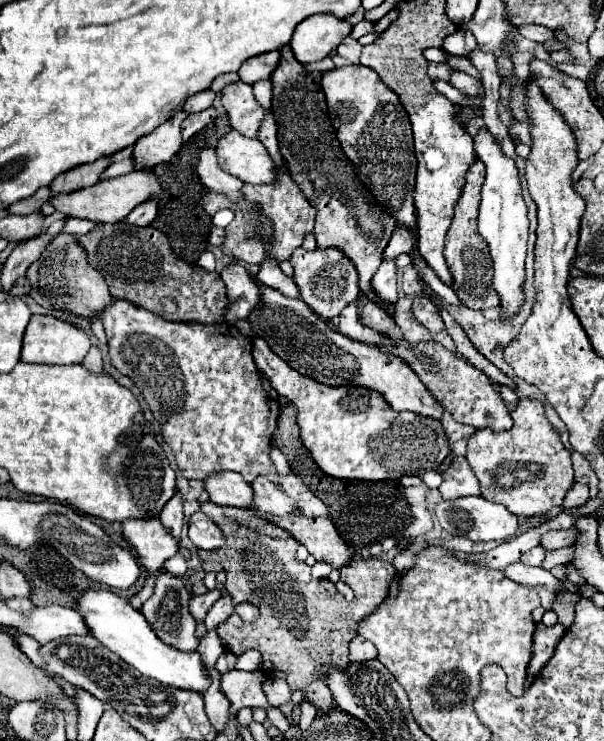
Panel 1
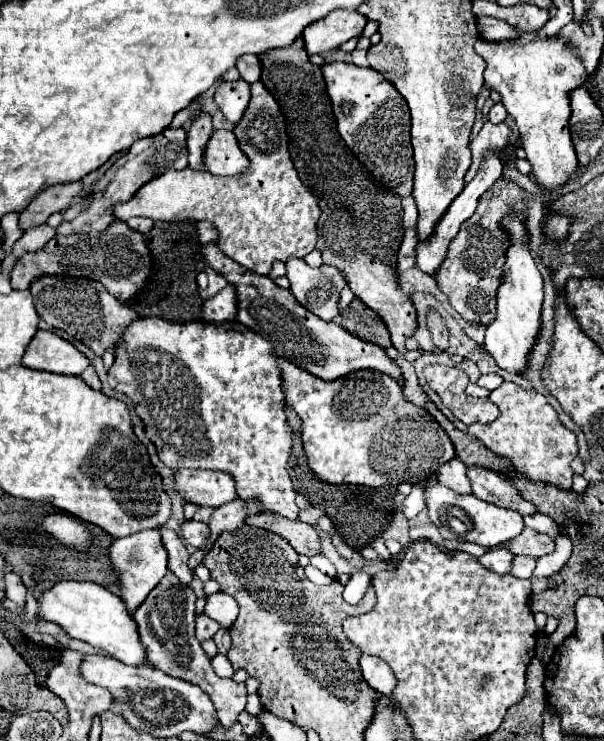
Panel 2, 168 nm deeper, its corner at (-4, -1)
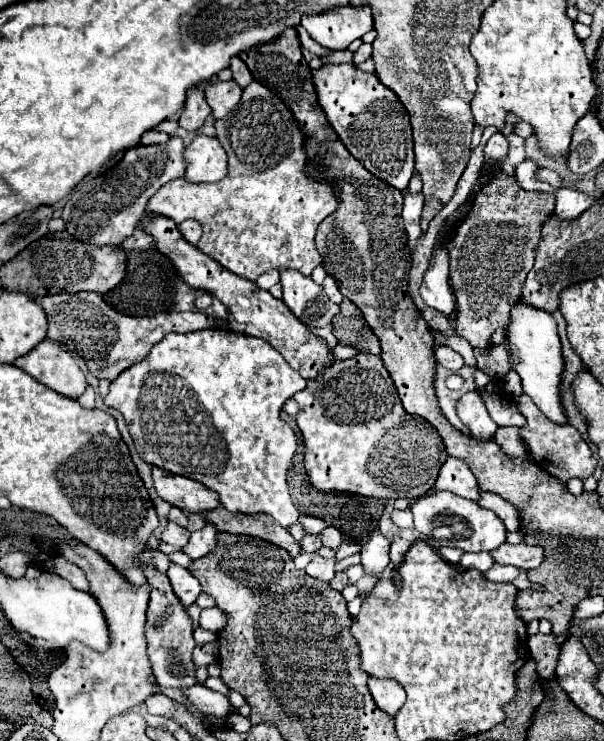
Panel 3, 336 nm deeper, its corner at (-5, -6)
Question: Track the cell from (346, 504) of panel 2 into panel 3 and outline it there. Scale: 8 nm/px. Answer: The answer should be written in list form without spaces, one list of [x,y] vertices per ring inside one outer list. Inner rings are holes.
[[[284,412],[280,414],[290,426],[292,430],[296,432],[298,436],[298,450],[296,450],[296,456],[292,458],[292,466],[288,468],[288,486],[290,486],[290,494],[292,494],[292,502],[296,504],[296,508],[300,510],[300,514],[306,514],[306,516],[314,516],[314,518],[322,518],[326,520],[330,526],[338,528],[342,532],[344,538],[348,540],[354,540],[354,542],[360,542],[364,536],[370,534],[370,530],[378,528],[378,520],[382,516],[382,510],[386,506],[384,500],[374,500],[374,498],[364,498],[364,496],[356,496],[356,494],[340,494],[340,492],[318,492],[312,488],[306,472],[304,472],[304,466],[302,466],[302,454],[304,454],[304,444],[302,444],[302,434],[300,434],[300,428],[296,426],[296,420],[292,416],[286,416]]]

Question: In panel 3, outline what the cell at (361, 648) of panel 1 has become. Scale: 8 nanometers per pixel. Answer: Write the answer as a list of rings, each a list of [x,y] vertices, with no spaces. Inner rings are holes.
[[[370,678],[368,688],[374,698],[376,708],[380,708],[382,712],[386,712],[390,716],[396,716],[396,712],[402,708],[402,704],[406,700],[406,692],[402,690],[402,686],[396,680]]]

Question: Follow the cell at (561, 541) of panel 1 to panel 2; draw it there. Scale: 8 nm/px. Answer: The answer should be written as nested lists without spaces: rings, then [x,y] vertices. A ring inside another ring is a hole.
[[[523,529],[523,533],[511,541],[509,551],[513,555],[531,555],[531,557],[543,557],[555,551],[553,539],[545,533],[537,533],[533,529]]]

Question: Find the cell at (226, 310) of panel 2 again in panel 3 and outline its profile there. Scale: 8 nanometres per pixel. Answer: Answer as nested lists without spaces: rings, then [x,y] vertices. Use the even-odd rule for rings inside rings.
[[[87,291],[42,296],[38,298],[38,304],[46,310],[48,316],[48,338],[64,344],[66,348],[70,348],[70,352],[76,352],[80,358],[84,358],[88,370],[98,380],[116,380],[126,368],[142,362],[148,356],[150,348],[158,344],[168,332],[214,328],[214,318],[206,316],[204,312],[158,314],[154,318],[124,316],[110,308],[100,294]]]

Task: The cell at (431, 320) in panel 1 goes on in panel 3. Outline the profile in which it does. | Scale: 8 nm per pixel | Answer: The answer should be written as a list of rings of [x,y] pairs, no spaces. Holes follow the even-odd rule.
[[[436,346],[434,356],[436,356],[436,362],[440,366],[444,366],[444,368],[448,368],[452,372],[458,372],[464,366],[464,358],[458,352],[454,352],[454,350],[446,348],[446,346]]]

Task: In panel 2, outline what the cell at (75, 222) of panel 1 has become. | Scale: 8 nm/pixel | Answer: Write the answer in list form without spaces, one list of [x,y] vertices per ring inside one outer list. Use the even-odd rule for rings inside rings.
[[[165,129],[157,135],[151,135],[151,137],[143,137],[143,139],[137,139],[131,149],[119,157],[111,167],[109,171],[97,181],[93,183],[91,187],[91,193],[95,195],[91,205],[73,221],[63,221],[59,227],[57,227],[57,233],[61,235],[71,235],[71,233],[89,233],[89,231],[103,231],[111,221],[113,221],[113,215],[111,215],[111,207],[117,203],[117,201],[127,201],[133,197],[133,193],[143,185],[147,183],[149,179],[165,173],[167,169],[185,169],[187,167],[187,133],[183,129]]]

